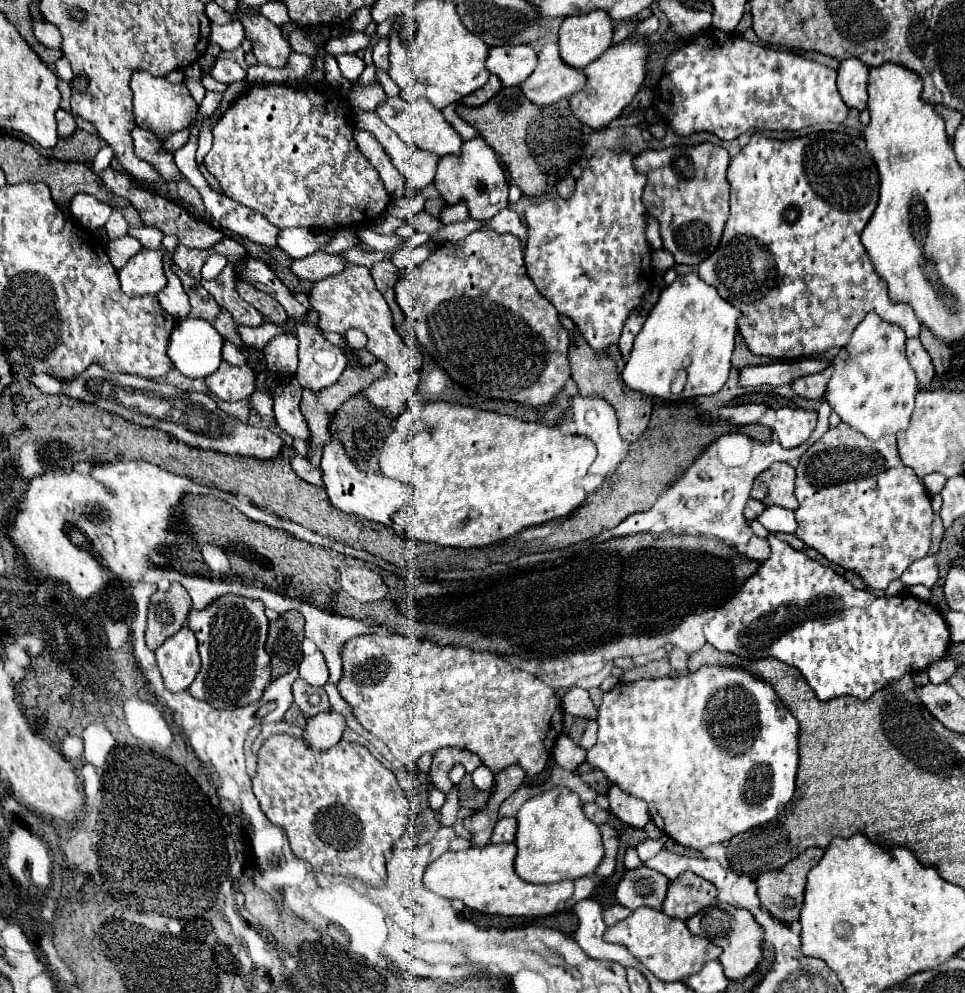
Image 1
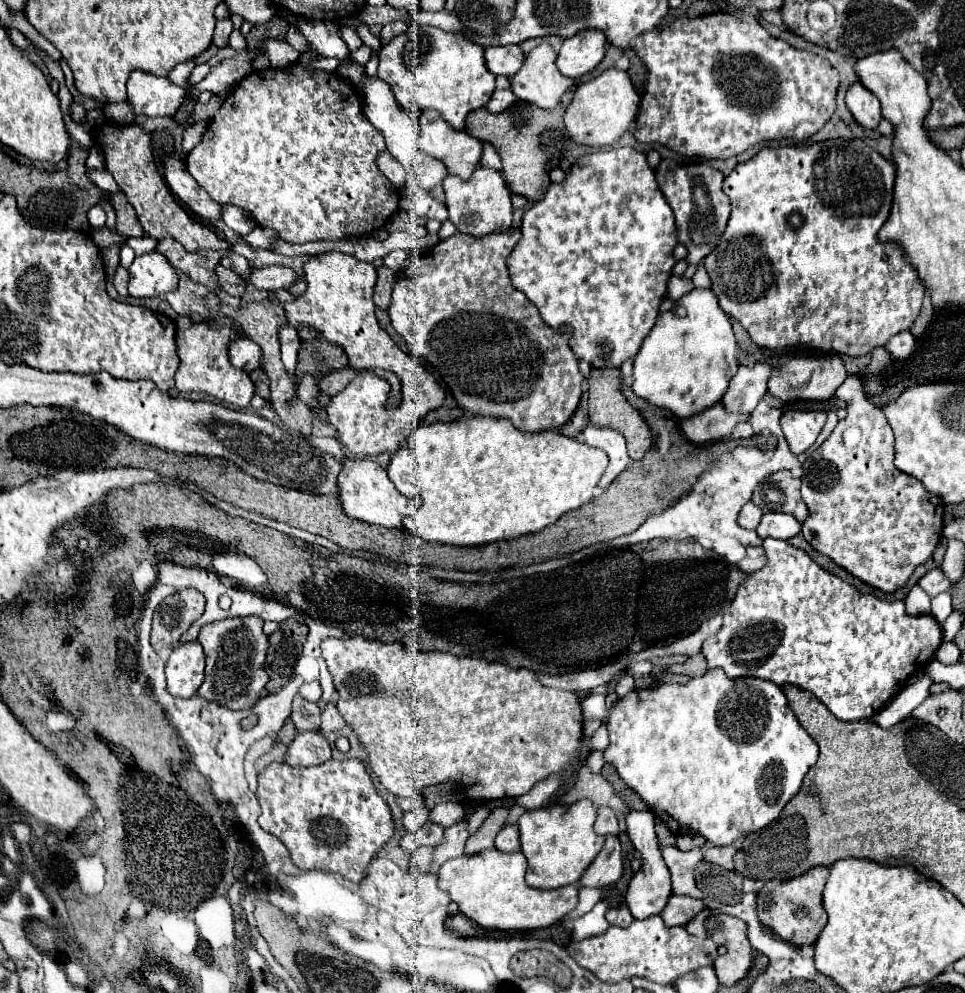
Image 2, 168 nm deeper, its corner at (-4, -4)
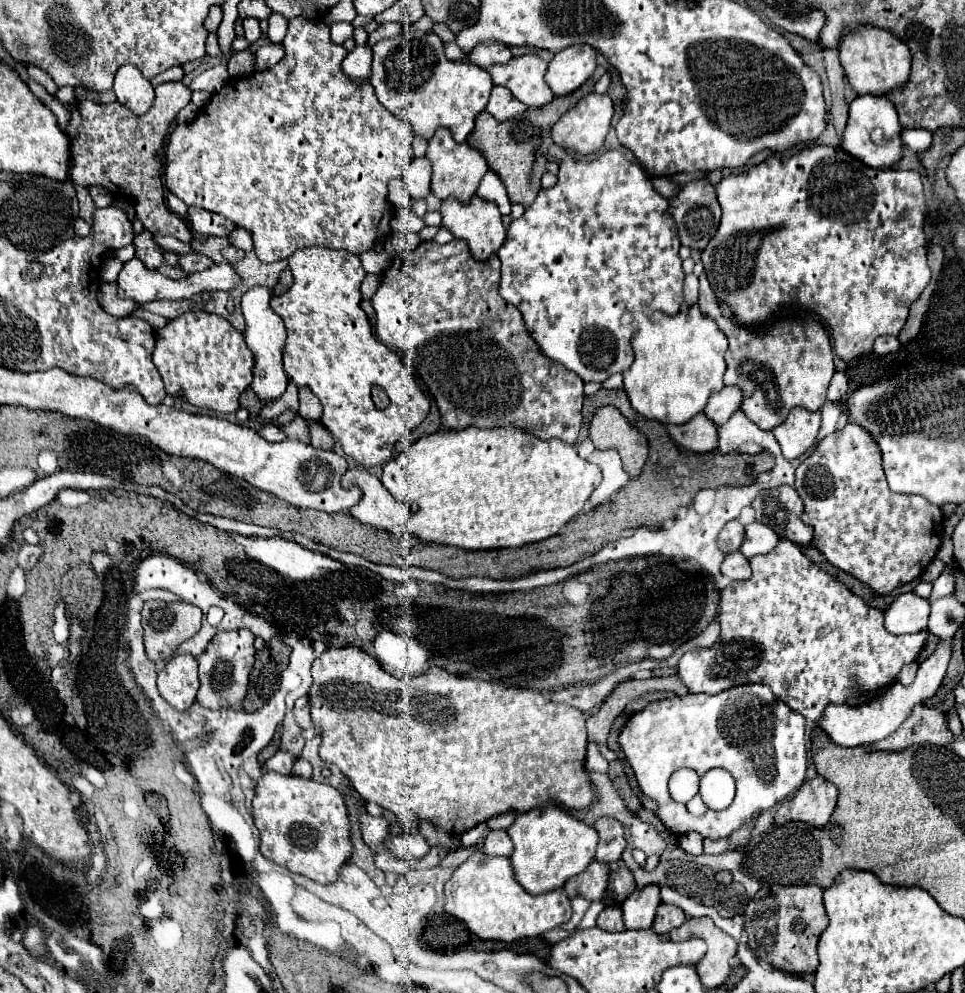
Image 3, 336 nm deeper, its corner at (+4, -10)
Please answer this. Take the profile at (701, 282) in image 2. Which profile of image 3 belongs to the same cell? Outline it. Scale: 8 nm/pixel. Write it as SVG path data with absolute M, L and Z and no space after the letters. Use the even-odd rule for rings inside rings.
M699 275L699 309L703 315L717 321L719 329L729 337L729 349L725 353L727 371L725 385L737 385L743 391L741 411L765 431L781 425L793 407L805 407L817 411L827 401L827 387L835 373L831 335L825 325L815 317L785 317L763 329L751 329L741 323L733 323L719 309L717 295L707 281L707 275Z

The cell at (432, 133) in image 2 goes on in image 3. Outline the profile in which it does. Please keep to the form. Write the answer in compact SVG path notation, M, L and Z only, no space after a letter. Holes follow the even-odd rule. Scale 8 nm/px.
M439 129L437 135L433 135L433 139L429 139L427 159L431 159L431 163L433 163L431 191L441 201L453 195L459 203L467 205L475 197L477 187L479 187L483 175L489 171L487 161L483 159L483 155L477 149L469 147L467 143L457 143L447 129Z

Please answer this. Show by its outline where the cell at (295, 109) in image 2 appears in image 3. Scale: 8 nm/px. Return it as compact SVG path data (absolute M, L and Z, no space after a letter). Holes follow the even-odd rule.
M303 17L289 19L287 35L283 39L285 57L271 69L257 71L253 75L229 79L221 91L213 93L213 99L197 111L197 117L189 123L179 123L171 135L165 139L165 187L169 193L179 197L187 207L199 207L211 213L219 213L231 219L237 227L243 227L251 233L253 249L263 263L273 263L279 259L289 259L297 249L323 245L329 249L345 249L353 255L361 255L363 251L371 251L375 243L383 241L391 235L389 221L393 217L393 207L387 201L387 183L393 177L403 175L405 165L415 159L413 153L413 137L415 133L405 123L399 123L391 111L387 111L375 97L373 87L363 81L355 83L341 71L341 61L347 57L347 49L331 41L329 27L323 21L307 21Z

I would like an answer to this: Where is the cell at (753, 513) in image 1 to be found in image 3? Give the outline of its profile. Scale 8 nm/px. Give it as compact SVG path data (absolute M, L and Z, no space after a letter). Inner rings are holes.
M731 521L727 523L719 537L717 537L717 547L723 551L723 553L733 553L733 551L739 551L741 543L743 543L743 531L745 527L739 523L739 521Z

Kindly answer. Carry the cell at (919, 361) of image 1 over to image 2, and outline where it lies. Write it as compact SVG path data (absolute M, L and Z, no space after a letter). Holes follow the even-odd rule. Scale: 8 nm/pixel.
M899 333L891 337L891 341L887 343L887 349L895 359L907 359L915 351L915 337L911 333Z

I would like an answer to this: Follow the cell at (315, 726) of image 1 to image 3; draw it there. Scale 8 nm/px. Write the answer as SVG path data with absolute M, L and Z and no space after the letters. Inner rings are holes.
M277 751L271 759L265 761L265 767L267 767L267 771L275 771L275 773L287 775L287 773L291 773L293 763L295 763L295 759L291 759L291 755L287 755L285 751Z

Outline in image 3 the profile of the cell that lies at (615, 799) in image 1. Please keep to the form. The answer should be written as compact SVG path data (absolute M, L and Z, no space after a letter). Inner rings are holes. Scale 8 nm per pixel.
M647 885L643 889L635 889L625 901L623 901L623 921L625 929L649 929L653 925L655 911L659 907L659 887Z

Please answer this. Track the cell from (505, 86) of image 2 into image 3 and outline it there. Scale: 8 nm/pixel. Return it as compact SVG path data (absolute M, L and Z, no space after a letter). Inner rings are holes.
M493 87L493 91L491 91L491 99L489 99L489 103L487 103L487 111L497 119L497 121L507 121L507 119L511 119L511 117L515 117L515 115L521 115L521 113L525 113L527 111L527 107L521 103L521 101L517 101L513 95L511 95L511 91L507 91L505 87Z

